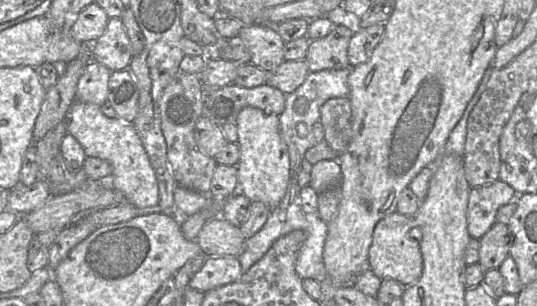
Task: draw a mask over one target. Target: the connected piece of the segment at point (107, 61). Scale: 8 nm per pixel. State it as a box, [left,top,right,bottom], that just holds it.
[91,18,132,71]

